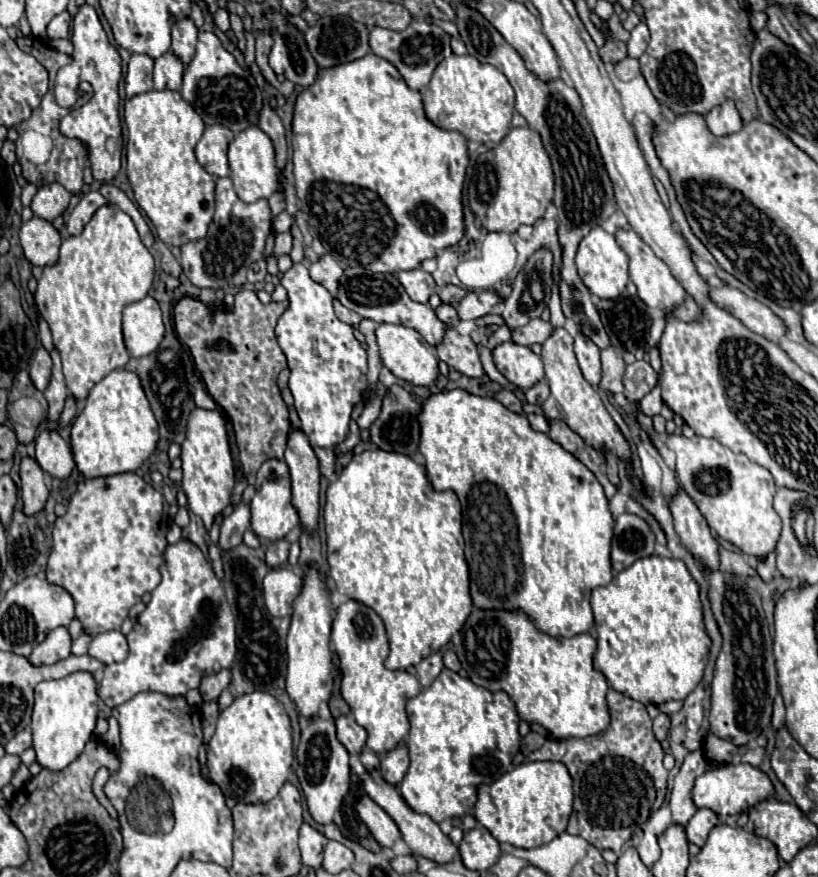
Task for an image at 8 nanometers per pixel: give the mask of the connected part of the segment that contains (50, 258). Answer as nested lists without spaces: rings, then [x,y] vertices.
[[[34,216],[20,228],[20,244],[26,260],[30,260],[34,266],[44,268],[58,262],[62,236],[48,220],[40,220]]]

